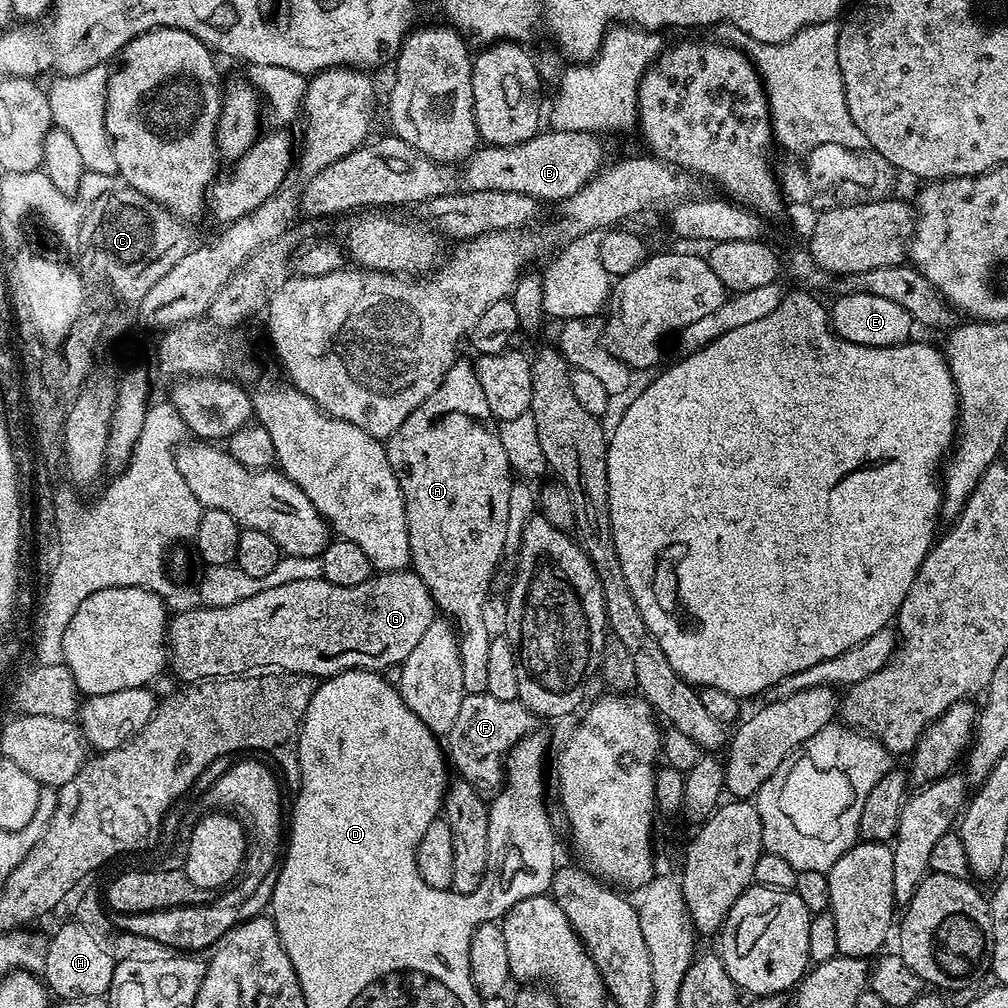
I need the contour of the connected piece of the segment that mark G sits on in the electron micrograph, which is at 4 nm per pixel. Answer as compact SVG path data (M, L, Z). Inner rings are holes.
M411 570L398 572L381 572L374 574L362 586L334 586L334 582L326 582L322 578L306 578L306 582L286 582L286 586L273 586L271 590L262 590L262 594L254 594L254 598L246 598L246 602L234 602L234 606L225 608L191 608L185 612L175 613L168 621L166 648L170 653L170 672L180 682L195 682L197 680L215 680L222 676L242 676L253 670L283 670L297 672L317 678L336 676L340 672L349 672L361 668L367 672L380 672L384 668L395 669L422 642L422 634L430 627L430 622L437 619L438 609L432 600L426 582L418 573Z

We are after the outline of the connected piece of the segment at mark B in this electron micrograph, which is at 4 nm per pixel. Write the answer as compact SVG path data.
M540 130L536 136L518 145L477 147L463 165L463 187L470 191L518 191L524 195L533 196L534 199L541 202L547 202L547 200L563 202L574 194L578 194L578 190L582 190L582 186L586 186L586 182L590 182L595 178L597 172L601 171L602 165L605 163L605 161L603 162L604 148L596 141L599 139L590 132L547 131Z

